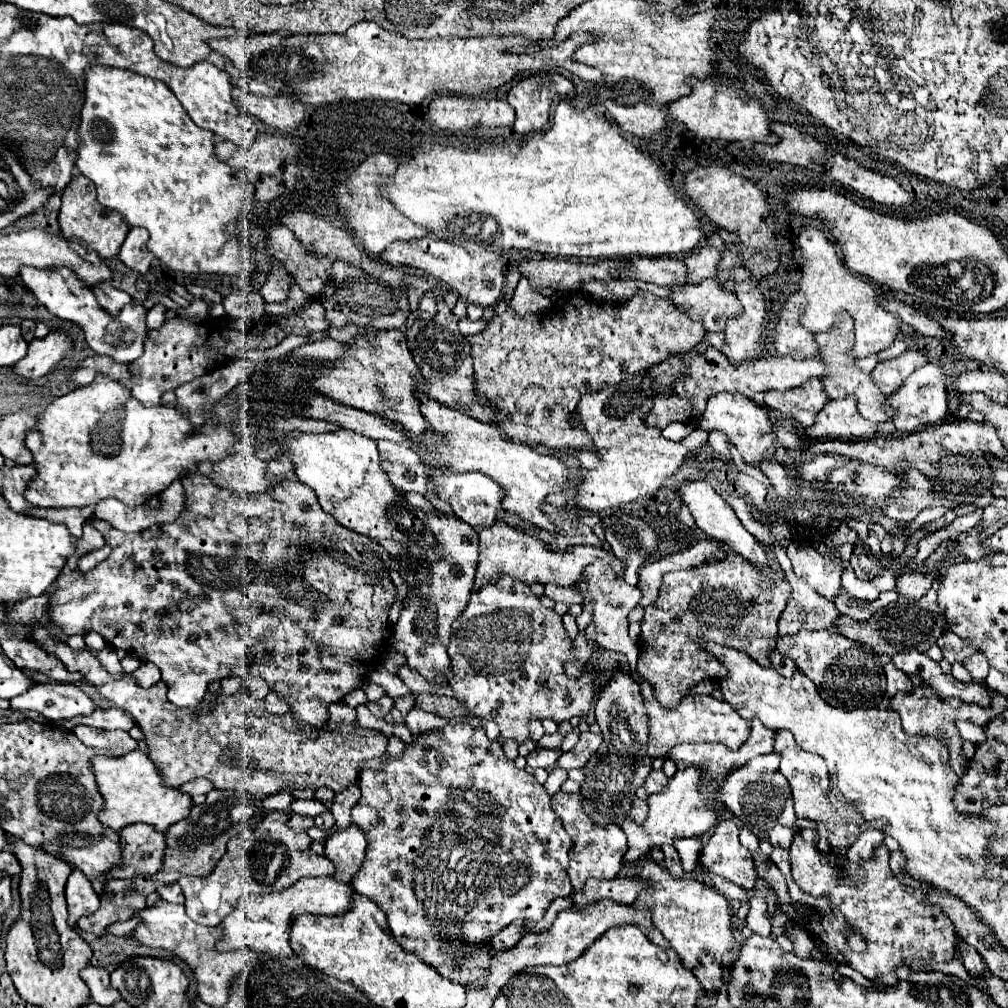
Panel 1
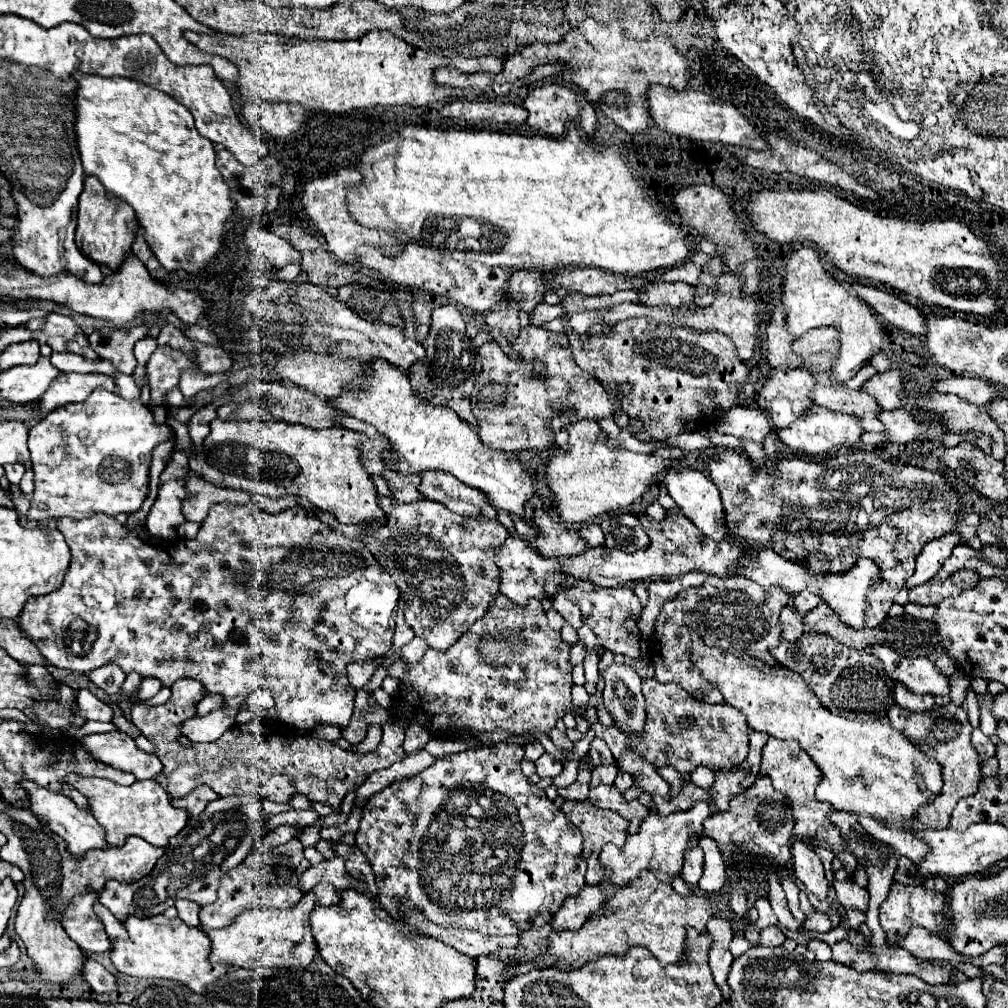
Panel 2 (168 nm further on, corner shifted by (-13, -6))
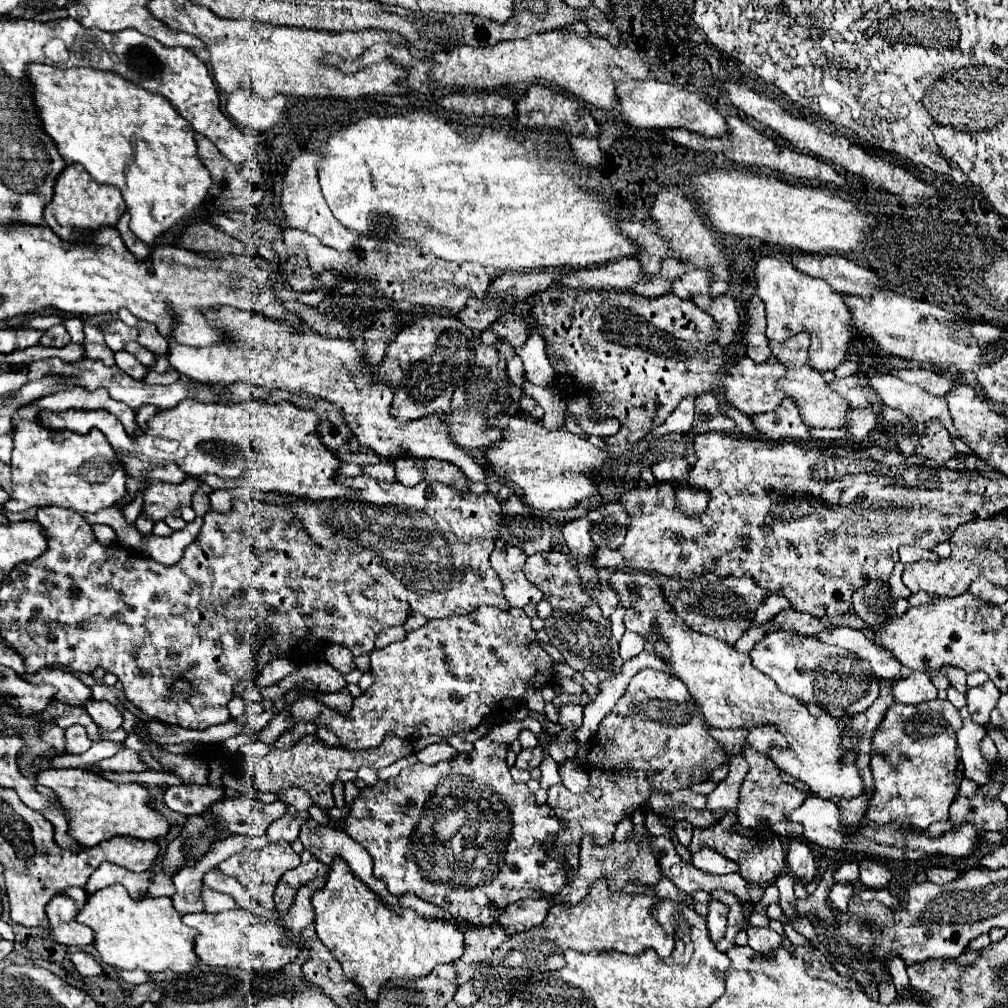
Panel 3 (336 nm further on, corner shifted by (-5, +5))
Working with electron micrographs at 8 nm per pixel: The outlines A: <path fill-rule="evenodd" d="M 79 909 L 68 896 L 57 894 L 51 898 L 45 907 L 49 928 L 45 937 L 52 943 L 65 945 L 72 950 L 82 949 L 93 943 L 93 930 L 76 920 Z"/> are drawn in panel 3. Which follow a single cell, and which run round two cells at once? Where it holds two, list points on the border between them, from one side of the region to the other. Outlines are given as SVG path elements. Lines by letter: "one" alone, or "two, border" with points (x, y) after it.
A: one

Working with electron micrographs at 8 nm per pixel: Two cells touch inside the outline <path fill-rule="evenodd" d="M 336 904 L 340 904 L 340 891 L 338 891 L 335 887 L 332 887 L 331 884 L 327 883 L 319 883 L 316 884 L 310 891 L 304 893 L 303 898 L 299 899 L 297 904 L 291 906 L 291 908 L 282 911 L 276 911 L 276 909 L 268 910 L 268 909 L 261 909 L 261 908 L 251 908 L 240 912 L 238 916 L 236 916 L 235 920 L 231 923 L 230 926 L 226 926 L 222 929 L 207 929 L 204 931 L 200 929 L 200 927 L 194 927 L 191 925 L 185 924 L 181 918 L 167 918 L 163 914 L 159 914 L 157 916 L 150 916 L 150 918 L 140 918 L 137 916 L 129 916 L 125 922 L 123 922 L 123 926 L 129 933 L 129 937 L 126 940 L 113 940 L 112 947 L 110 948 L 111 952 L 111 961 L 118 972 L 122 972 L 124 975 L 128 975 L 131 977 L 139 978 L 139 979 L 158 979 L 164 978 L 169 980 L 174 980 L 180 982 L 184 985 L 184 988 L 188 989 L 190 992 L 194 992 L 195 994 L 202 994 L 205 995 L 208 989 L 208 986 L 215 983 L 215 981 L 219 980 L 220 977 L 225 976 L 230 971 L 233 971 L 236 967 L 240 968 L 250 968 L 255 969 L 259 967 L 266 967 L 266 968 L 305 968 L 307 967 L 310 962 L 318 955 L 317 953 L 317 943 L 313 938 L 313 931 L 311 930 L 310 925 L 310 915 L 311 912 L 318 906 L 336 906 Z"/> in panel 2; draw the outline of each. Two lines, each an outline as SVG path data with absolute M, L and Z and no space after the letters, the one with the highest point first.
M319 883L287 910L251 908L240 912L230 926L206 930L212 943L209 960L234 968L305 968L318 955L310 925L311 912L318 906L336 904L340 904L340 891L331 884Z
M163 914L150 916L150 918L129 916L122 924L129 933L129 937L126 940L112 941L110 959L118 972L122 972L124 975L144 980L148 978L174 980L182 983L184 988L190 992L205 995L208 986L235 969L232 965L212 963L209 960L212 943L206 931L200 927L185 924L181 918L167 918Z

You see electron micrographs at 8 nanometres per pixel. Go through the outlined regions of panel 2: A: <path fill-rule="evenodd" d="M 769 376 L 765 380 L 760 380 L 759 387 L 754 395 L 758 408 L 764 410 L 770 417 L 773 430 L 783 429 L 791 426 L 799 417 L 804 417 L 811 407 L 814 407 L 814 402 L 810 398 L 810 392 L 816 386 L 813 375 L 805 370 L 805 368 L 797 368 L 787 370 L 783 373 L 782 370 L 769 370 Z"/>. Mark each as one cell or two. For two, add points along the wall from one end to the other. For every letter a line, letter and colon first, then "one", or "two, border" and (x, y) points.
A: one

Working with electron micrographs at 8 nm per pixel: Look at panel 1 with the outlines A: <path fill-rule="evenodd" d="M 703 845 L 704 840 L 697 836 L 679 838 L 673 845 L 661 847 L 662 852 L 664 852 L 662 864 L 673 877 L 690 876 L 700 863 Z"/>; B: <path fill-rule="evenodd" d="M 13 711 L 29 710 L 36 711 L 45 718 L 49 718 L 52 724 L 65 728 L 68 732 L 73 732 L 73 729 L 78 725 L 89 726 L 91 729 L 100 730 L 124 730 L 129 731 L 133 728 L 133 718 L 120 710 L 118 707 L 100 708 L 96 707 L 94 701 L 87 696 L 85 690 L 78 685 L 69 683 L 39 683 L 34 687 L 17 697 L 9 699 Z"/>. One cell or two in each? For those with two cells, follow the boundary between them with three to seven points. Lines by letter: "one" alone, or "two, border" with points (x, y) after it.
A: two, border (673, 845), (679, 856), (681, 868), (686, 875)
B: two, border (96, 707), (88, 715), (80, 713), (76, 716), (59, 719), (55, 723)

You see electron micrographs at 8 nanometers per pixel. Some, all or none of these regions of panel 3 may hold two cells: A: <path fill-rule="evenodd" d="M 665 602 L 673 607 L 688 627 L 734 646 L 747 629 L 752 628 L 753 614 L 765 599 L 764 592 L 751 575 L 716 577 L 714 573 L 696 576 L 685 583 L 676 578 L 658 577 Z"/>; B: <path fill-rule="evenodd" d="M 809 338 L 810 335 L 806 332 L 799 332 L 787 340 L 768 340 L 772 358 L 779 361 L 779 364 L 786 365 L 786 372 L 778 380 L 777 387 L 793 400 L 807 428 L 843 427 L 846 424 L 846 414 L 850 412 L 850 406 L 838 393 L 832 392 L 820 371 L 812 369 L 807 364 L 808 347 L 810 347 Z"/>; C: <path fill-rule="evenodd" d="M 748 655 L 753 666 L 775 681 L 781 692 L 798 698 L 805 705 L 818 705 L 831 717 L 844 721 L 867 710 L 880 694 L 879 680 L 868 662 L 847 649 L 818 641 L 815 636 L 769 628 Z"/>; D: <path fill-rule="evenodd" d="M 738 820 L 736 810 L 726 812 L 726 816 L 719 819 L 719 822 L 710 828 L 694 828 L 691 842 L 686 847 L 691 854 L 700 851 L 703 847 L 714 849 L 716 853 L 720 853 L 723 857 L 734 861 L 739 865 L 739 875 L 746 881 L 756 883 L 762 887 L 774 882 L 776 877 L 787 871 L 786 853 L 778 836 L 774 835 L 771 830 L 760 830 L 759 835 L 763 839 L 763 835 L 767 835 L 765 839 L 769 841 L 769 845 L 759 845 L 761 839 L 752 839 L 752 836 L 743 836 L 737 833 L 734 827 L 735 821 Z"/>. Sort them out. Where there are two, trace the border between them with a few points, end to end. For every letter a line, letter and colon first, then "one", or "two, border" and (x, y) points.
A: one
B: one
C: one
D: one

